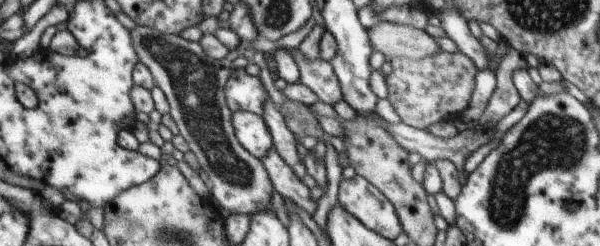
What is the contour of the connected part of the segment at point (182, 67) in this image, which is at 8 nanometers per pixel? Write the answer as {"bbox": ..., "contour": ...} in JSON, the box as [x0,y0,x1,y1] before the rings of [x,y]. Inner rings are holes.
{"bbox":[129,25,275,215],"contour":[[[137,25],[135,28],[129,30],[129,32],[133,41],[135,52],[137,52],[138,54],[138,60],[142,63],[145,63],[145,66],[149,68],[151,74],[153,75],[153,78],[155,79],[156,86],[159,86],[159,88],[161,88],[169,102],[170,114],[175,121],[177,128],[179,129],[179,134],[181,134],[181,136],[185,138],[187,144],[189,145],[190,151],[193,152],[193,154],[195,154],[195,156],[197,157],[197,160],[201,165],[200,169],[203,170],[203,172],[205,172],[207,176],[209,176],[209,180],[211,182],[211,196],[213,195],[217,199],[218,203],[223,208],[229,210],[231,214],[241,213],[254,215],[263,211],[273,210],[271,206],[271,194],[275,192],[275,189],[273,188],[273,183],[269,178],[267,169],[263,166],[261,159],[255,158],[255,156],[253,156],[250,152],[247,152],[247,150],[243,148],[243,145],[238,141],[232,125],[233,112],[226,103],[225,85],[232,71],[231,62],[241,56],[241,48],[238,46],[237,48],[235,48],[235,50],[228,51],[225,58],[222,58],[221,60],[215,60],[203,50],[203,47],[200,45],[199,42],[188,41],[180,35],[163,34],[162,32],[155,30],[154,28],[143,25]]]}

